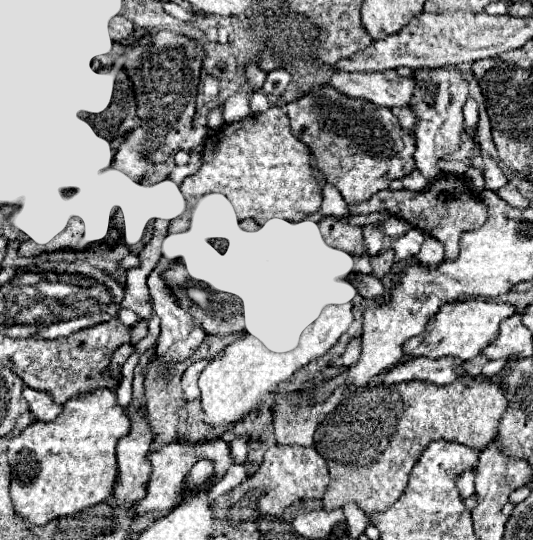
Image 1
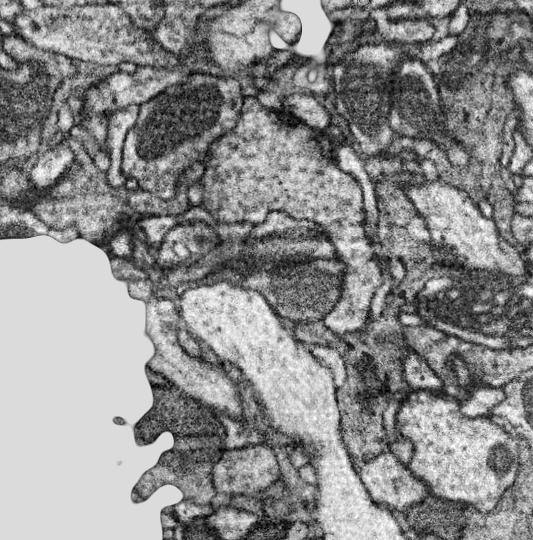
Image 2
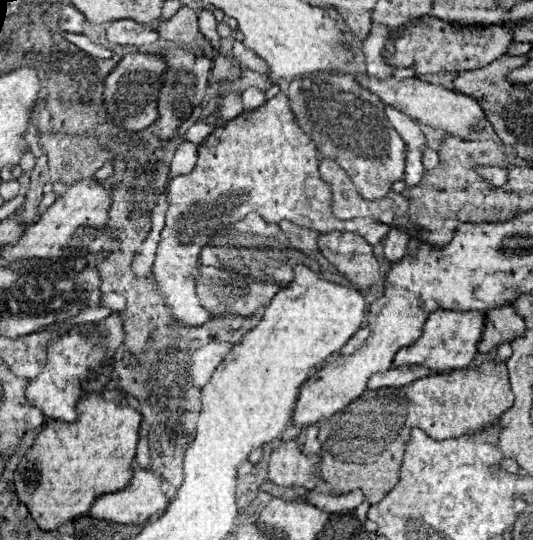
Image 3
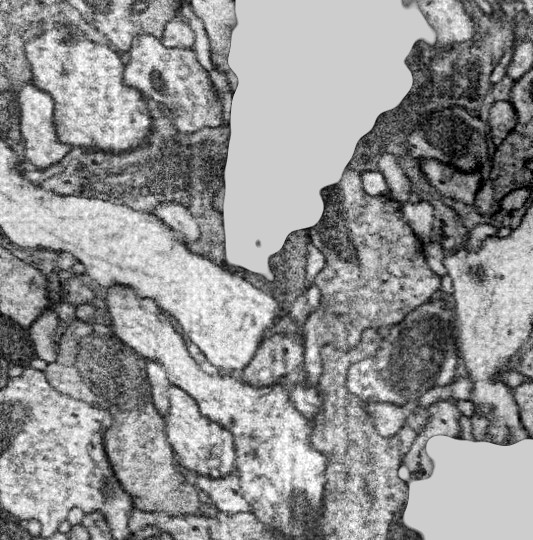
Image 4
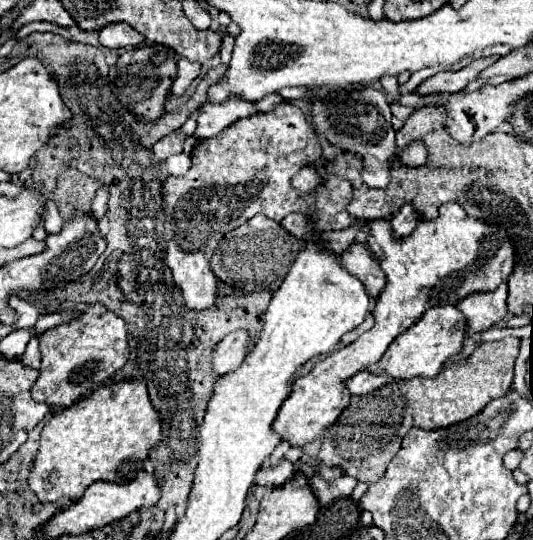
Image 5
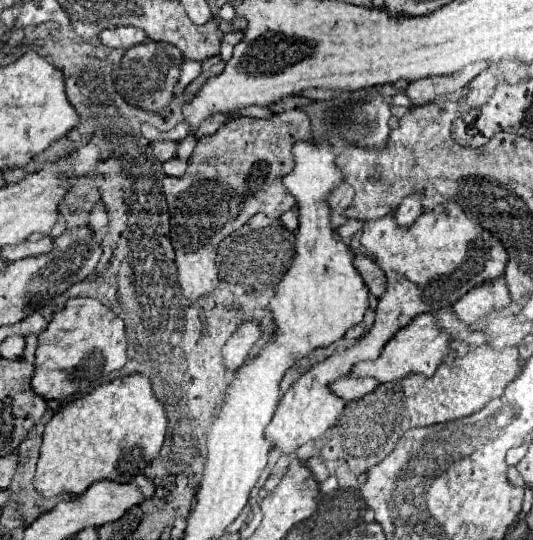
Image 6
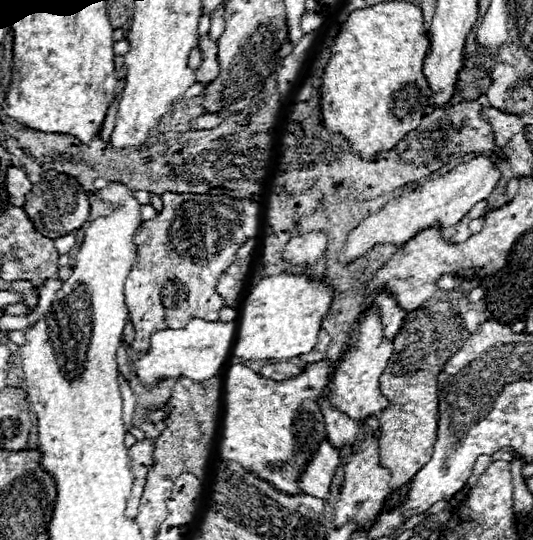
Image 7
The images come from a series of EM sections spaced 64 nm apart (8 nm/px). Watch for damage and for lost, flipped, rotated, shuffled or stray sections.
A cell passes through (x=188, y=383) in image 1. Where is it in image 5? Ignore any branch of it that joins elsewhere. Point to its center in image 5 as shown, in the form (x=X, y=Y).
(x=228, y=355)

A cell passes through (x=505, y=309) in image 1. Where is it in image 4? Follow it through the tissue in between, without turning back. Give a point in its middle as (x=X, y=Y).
(x=204, y=448)

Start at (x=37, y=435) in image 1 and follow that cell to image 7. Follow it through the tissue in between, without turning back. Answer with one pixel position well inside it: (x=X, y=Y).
(x=380, y=81)

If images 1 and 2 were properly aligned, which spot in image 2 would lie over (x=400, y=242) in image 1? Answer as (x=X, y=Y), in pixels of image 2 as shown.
(x=132, y=244)

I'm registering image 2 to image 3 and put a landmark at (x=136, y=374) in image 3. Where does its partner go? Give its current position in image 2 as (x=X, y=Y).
(x=393, y=374)

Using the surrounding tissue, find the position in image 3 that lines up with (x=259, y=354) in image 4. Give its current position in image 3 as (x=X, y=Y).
(x=351, y=278)

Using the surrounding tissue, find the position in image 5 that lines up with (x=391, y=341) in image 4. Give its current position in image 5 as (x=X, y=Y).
(x=338, y=146)

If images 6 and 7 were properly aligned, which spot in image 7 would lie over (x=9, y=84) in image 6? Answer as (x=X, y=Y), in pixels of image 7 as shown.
(x=36, y=82)

